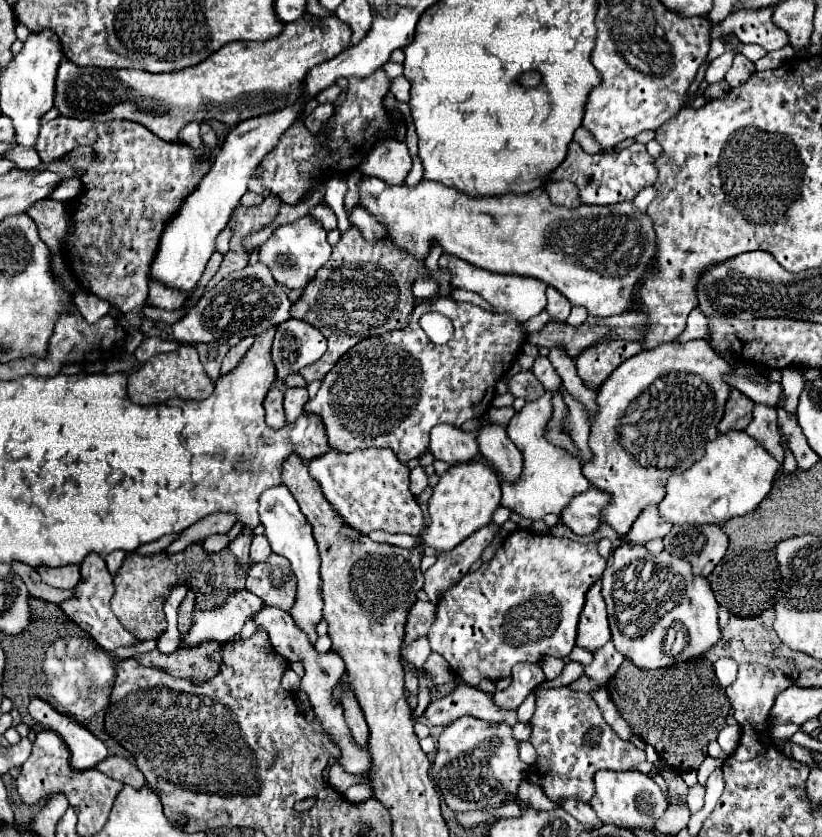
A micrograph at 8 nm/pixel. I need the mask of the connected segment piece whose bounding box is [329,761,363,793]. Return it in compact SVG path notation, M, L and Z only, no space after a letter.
M337 761L337 763L333 763L331 769L329 769L329 783L331 783L339 793L345 793L351 785L363 783L363 773L361 773L361 775L351 775L351 773L347 773L347 771L343 769L343 765L339 765L339 761Z

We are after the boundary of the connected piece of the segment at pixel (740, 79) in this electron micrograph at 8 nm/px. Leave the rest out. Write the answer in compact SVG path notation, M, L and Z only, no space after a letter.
M739 53L739 55L733 59L733 65L731 65L731 69L727 71L725 81L727 81L731 87L737 87L737 85L745 83L745 81L753 75L753 71L755 71L753 63L751 63L745 55Z

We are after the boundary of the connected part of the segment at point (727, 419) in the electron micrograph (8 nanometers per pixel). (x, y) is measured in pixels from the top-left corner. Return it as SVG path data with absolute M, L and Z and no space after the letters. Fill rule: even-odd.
M733 389L733 393L729 395L727 401L727 409L725 415L721 419L721 433L727 431L745 431L745 427L749 425L749 421L753 419L753 401L749 401L749 397L745 397L741 391Z

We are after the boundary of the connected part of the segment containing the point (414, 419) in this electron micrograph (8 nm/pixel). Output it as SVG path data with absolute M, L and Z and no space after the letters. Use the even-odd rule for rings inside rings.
M441 297L441 301L437 299L431 305L419 303L407 329L391 331L381 337L367 337L349 349L349 353L345 353L345 357L341 357L341 361L325 375L317 397L307 401L305 411L317 413L325 419L331 447L343 449L345 453L363 447L389 447L397 453L401 463L407 463L409 459L421 457L427 451L429 431L435 425L449 423L453 427L461 427L465 421L479 419L489 411L495 399L495 383L509 371L517 351L523 347L523 337L525 333L521 325L509 321L509 317L483 311L471 303L459 303L449 297ZM431 311L451 319L455 335L449 343L435 345L421 329L419 319Z

